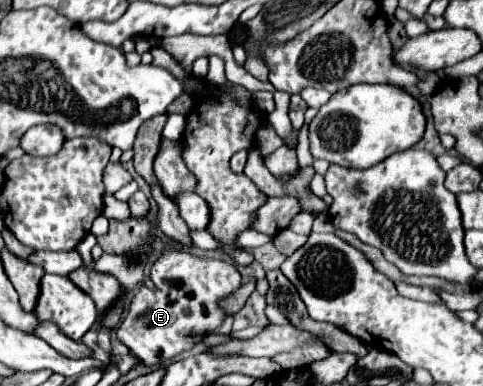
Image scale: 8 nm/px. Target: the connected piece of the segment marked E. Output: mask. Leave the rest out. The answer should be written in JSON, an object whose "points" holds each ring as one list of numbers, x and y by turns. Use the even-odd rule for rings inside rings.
{"points":[[175,247,161,251,149,277,155,287,143,285,135,293,121,325,115,329,117,339,137,359,141,359,141,365,147,367,189,351,203,341,203,337,217,329,227,317,227,311,219,305,219,301,227,299,241,287,241,273,233,263,197,257]]}

